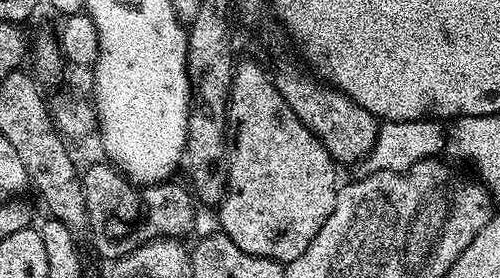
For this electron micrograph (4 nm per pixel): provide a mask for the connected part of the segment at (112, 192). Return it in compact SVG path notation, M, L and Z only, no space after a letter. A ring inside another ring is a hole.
M106 160L95 162L87 171L83 170L81 179L84 206L88 210L89 238L95 241L95 250L103 258L109 258L108 260L123 258L135 247L157 238L182 239L184 237L182 234L189 233L195 226L196 199L186 185L178 186L175 180L144 185L143 194L139 194L135 198L136 187L131 179Z

